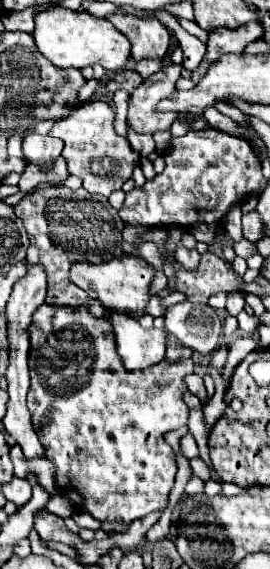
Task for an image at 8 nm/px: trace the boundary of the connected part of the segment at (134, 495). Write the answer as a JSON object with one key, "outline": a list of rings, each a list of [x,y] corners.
{"outline":[[[42,304],[32,318],[32,350],[30,350],[30,376],[32,376],[32,386],[28,392],[28,410],[32,412],[32,424],[36,428],[36,434],[40,436],[40,442],[46,448],[48,460],[56,466],[56,486],[58,492],[64,494],[76,508],[86,510],[94,520],[100,524],[104,522],[132,522],[136,518],[142,518],[154,510],[164,510],[168,504],[168,494],[174,486],[174,476],[176,476],[176,454],[170,444],[164,442],[164,434],[170,430],[176,430],[180,426],[186,426],[188,420],[188,406],[184,404],[182,396],[188,390],[184,384],[184,374],[192,374],[192,360],[180,360],[180,362],[160,362],[148,368],[146,372],[136,370],[128,372],[122,364],[120,358],[116,356],[116,346],[112,340],[112,326],[108,324],[106,318],[94,318],[84,312],[84,308],[48,308]]]}

